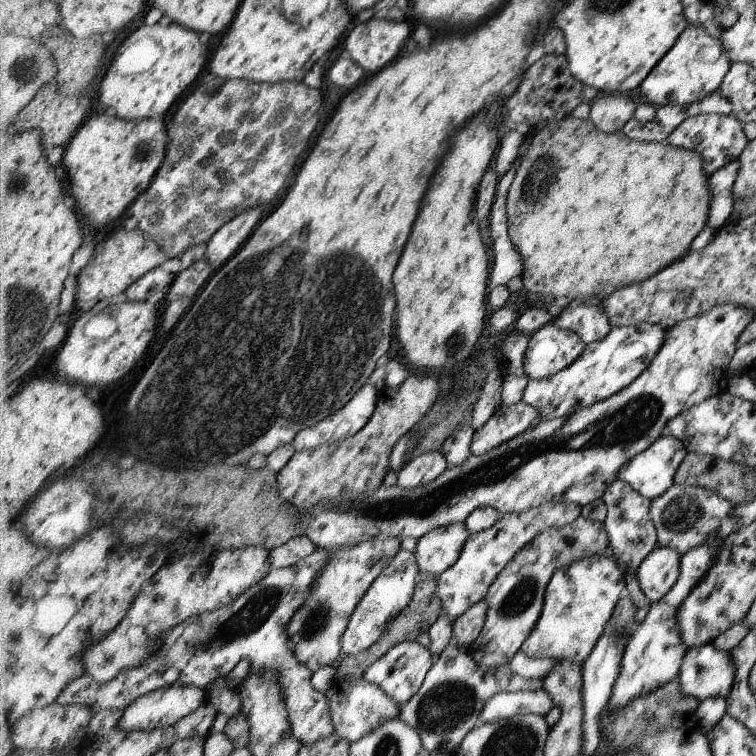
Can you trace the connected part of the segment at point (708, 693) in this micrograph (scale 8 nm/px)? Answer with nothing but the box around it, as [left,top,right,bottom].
[678,643,735,701]

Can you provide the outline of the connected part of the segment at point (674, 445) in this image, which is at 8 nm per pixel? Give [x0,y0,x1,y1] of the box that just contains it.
[618,433,687,500]

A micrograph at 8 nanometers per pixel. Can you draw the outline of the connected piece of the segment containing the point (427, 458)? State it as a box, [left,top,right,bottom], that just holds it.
[396,451,447,490]

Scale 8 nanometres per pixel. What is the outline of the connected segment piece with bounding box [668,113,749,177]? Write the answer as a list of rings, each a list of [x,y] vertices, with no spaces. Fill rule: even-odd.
[[[701,114],[687,118],[669,135],[670,144],[700,153],[703,157],[703,171],[708,177],[722,166],[736,160],[748,144],[743,124],[734,115]]]

